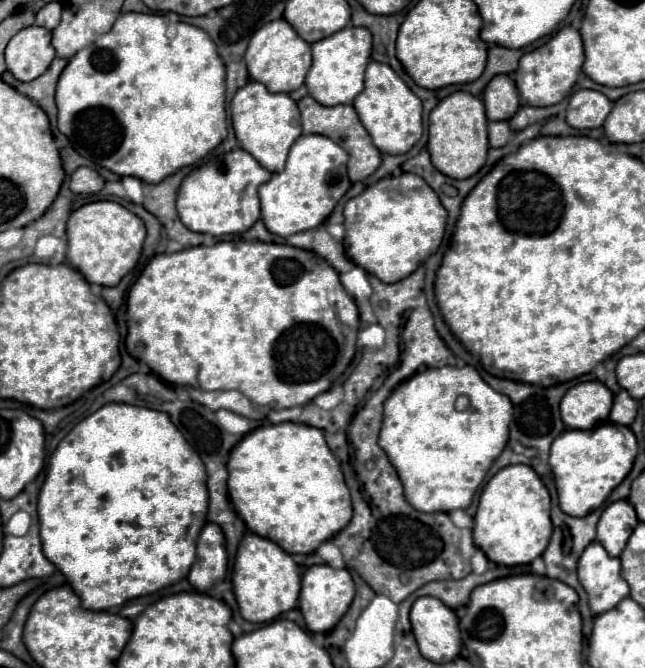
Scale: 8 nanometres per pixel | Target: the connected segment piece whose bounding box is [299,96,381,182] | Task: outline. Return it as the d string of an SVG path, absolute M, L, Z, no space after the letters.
M305 96L299 100L299 110L301 110L302 134L323 134L327 138L331 138L333 142L337 142L341 148L347 150L349 154L349 162L347 162L347 170L349 170L349 178L351 182L357 180L365 180L367 176L371 176L377 166L381 164L381 152L373 146L367 130L363 128L361 120L357 118L357 112L353 106L349 104L339 104L339 106L323 106L319 104L315 98Z

